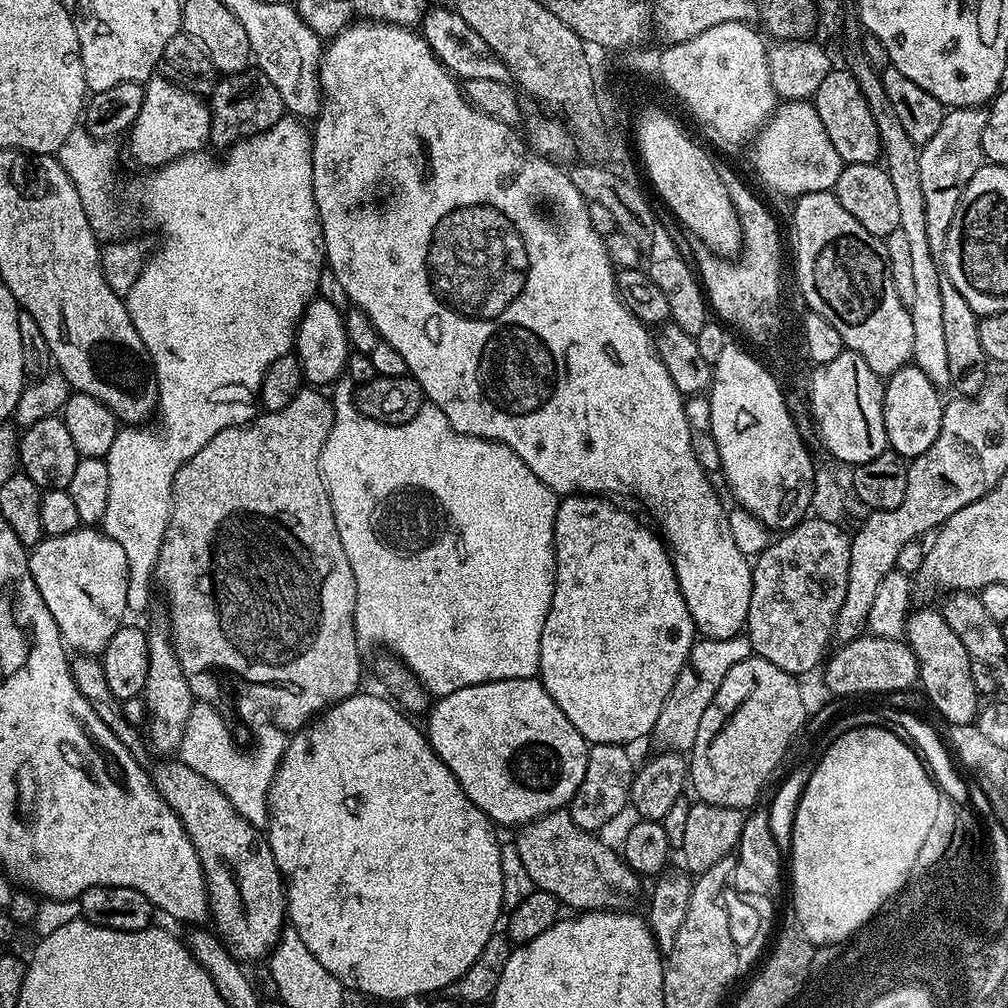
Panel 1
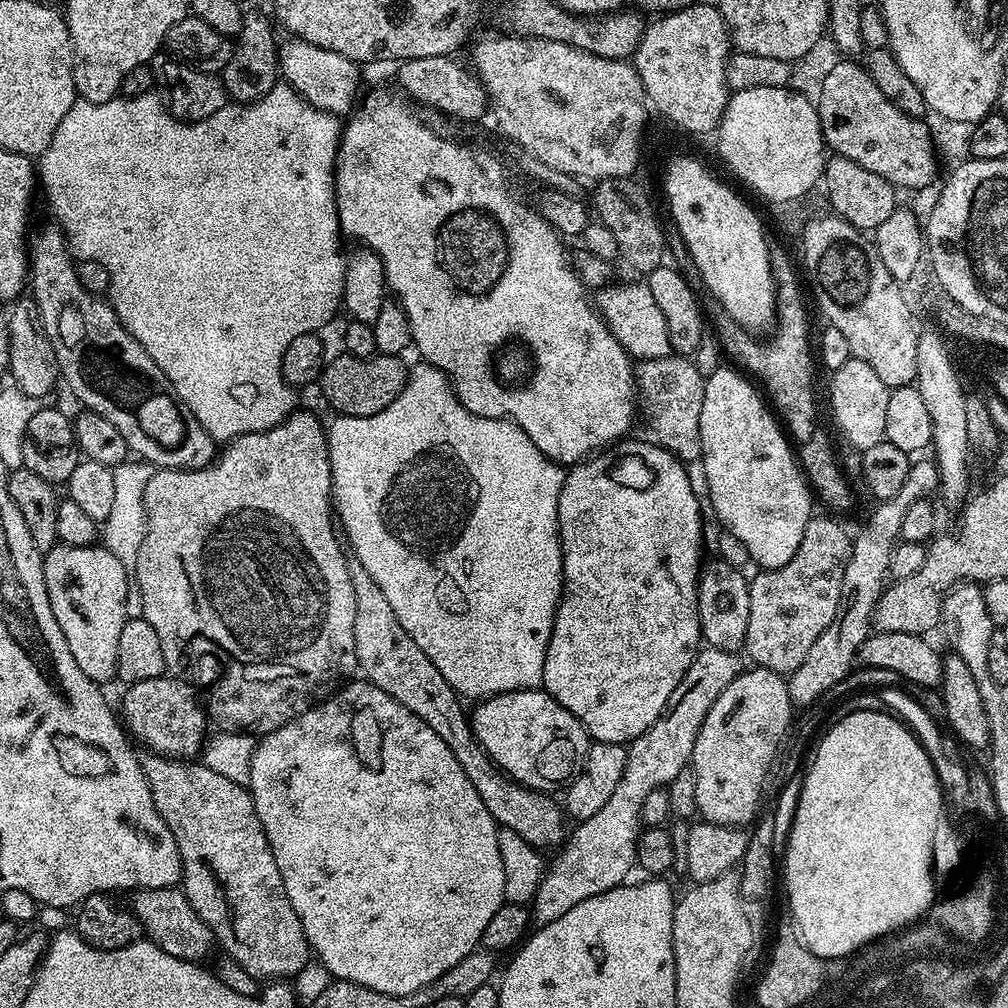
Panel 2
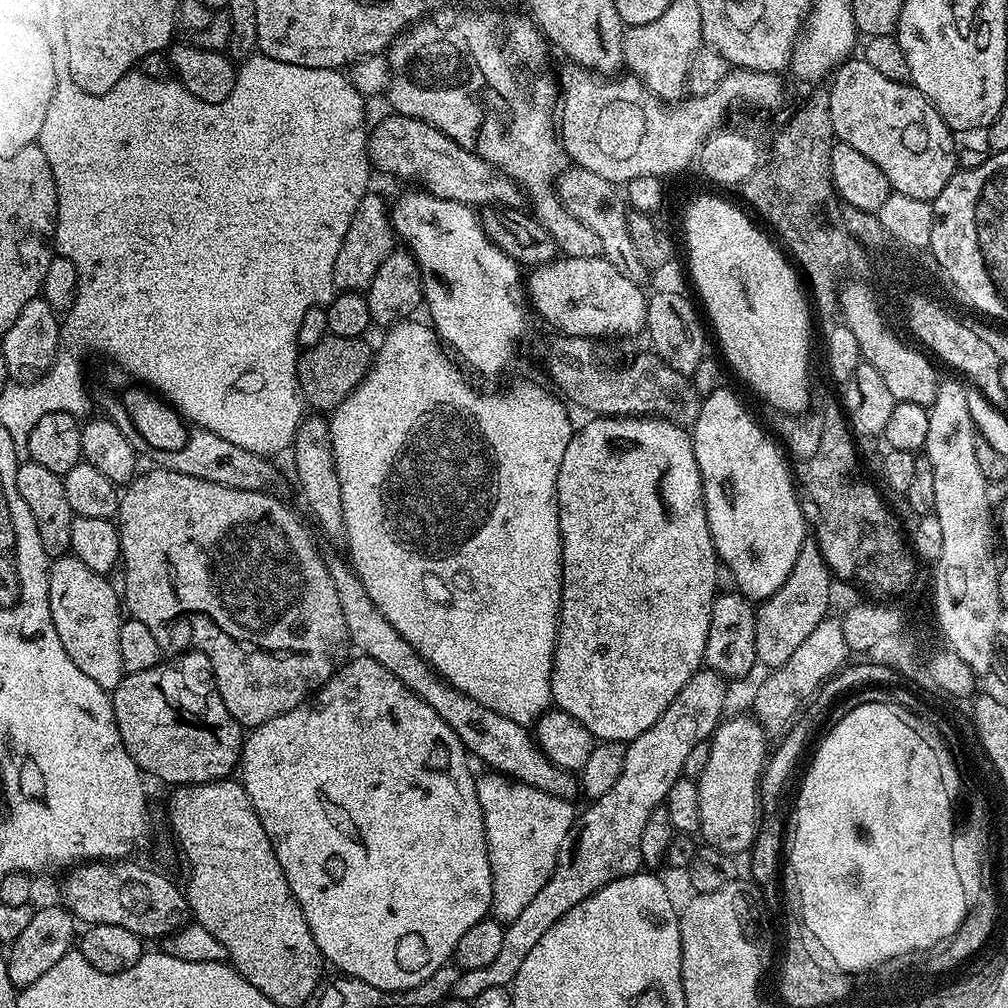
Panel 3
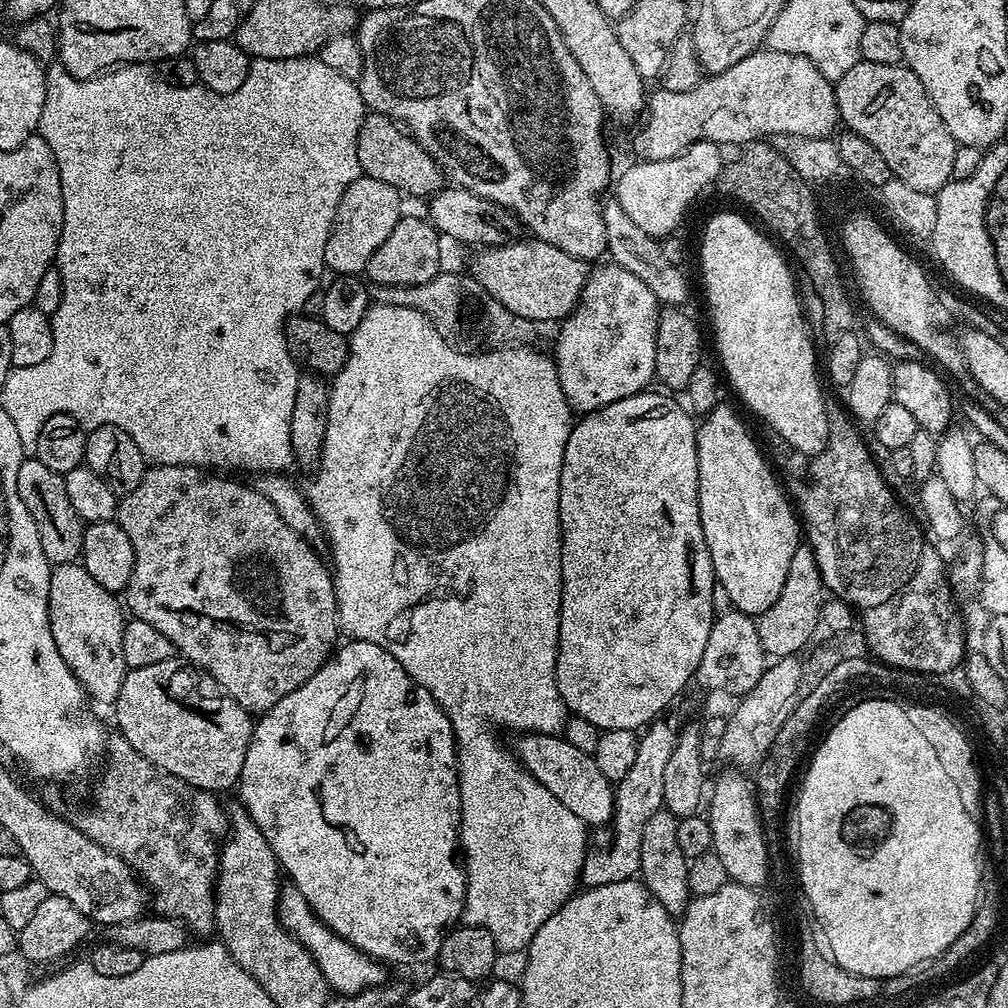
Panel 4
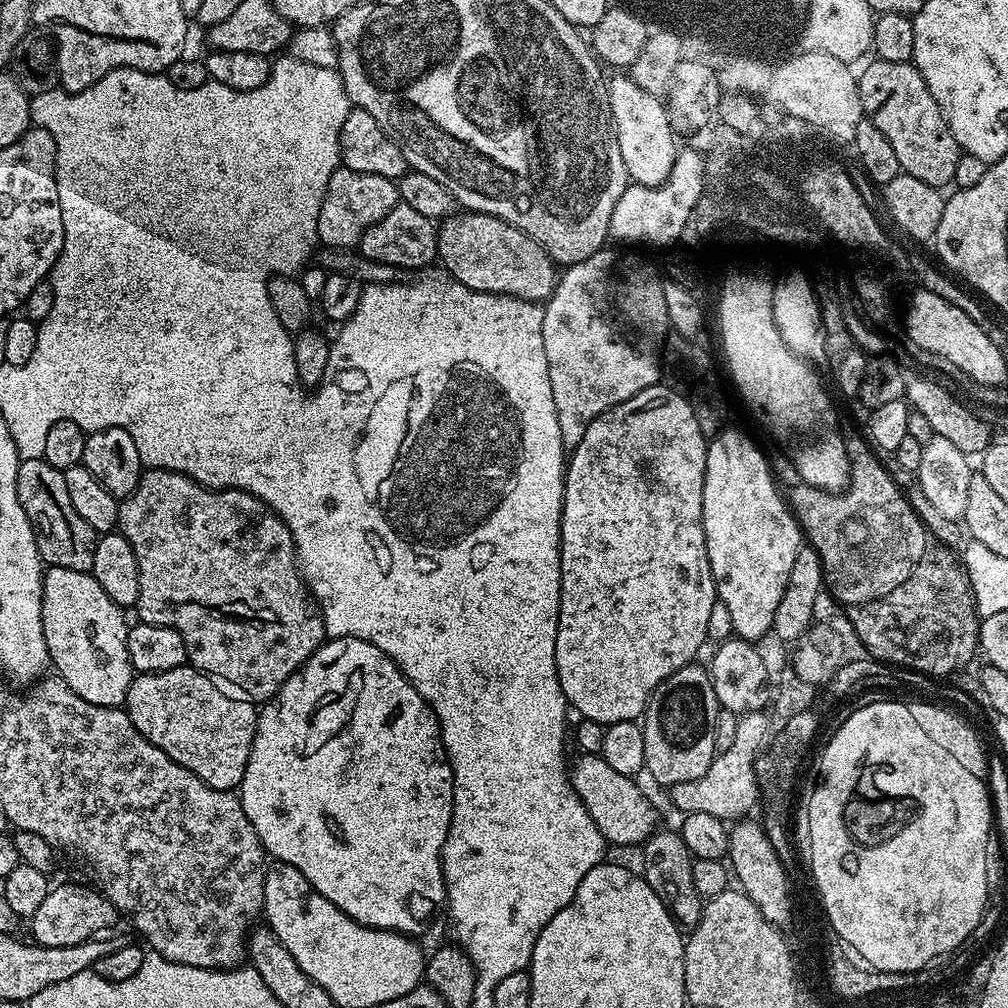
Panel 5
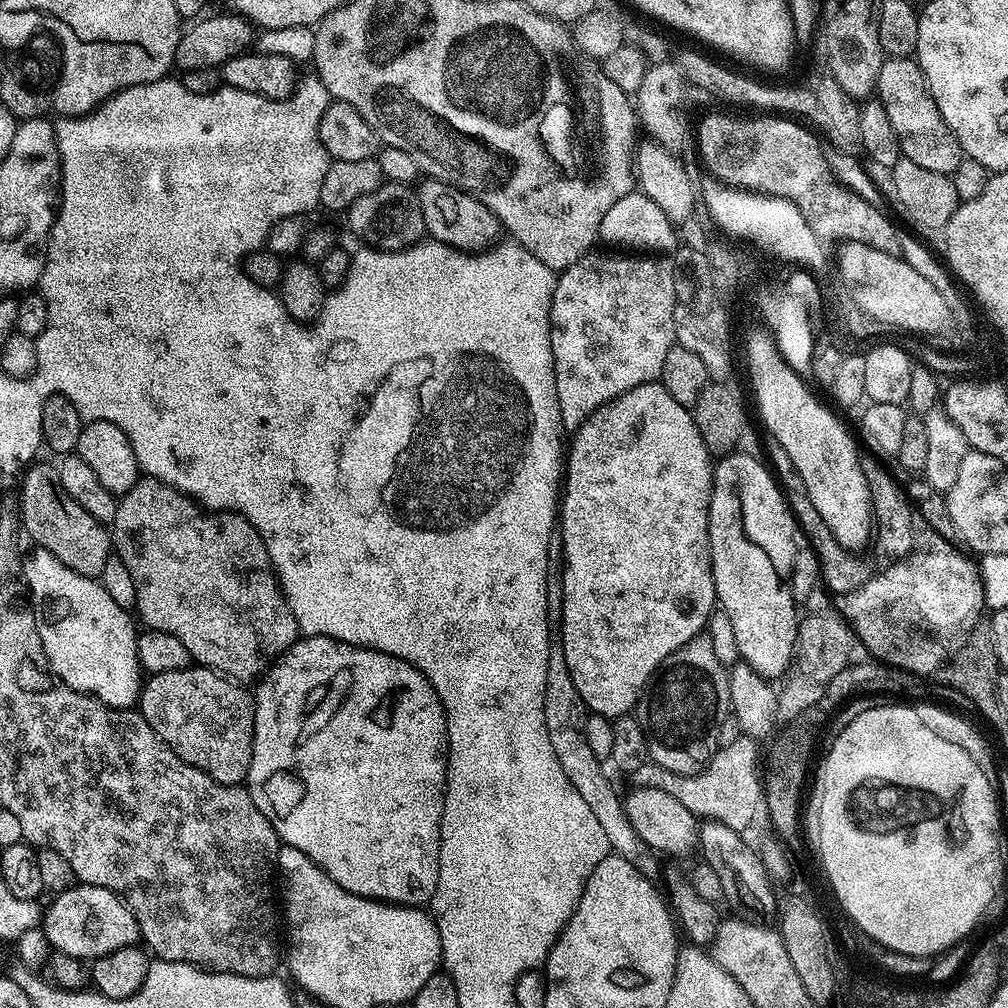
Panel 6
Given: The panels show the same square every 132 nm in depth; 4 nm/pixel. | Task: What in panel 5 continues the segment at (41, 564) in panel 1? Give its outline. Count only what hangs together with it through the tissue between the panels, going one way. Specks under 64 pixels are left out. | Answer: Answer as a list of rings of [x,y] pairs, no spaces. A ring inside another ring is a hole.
[[[49,567],[44,573],[40,602],[44,641],[48,647],[48,659],[55,675],[62,677],[66,686],[70,686],[70,690],[74,690],[78,698],[86,698],[86,702],[107,708],[121,707],[127,701],[134,675],[128,653],[130,624],[129,621],[124,621],[125,609],[119,608],[110,598],[110,594],[106,594],[106,590],[98,586],[91,572],[53,567]]]

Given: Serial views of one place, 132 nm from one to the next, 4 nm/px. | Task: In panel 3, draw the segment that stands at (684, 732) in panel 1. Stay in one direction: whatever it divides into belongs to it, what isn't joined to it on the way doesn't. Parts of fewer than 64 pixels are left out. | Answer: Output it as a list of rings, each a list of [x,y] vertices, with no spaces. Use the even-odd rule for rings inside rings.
[[[701,667],[699,672],[692,675],[690,682],[686,682],[686,686],[682,686],[682,690],[678,690],[678,698],[674,698],[674,702],[670,702],[670,706],[666,706],[666,710],[658,718],[658,722],[654,722],[654,726],[650,726],[650,730],[638,734],[638,738],[627,741],[626,762],[622,762],[622,774],[618,774],[618,782],[614,782],[614,786],[610,786],[610,790],[606,790],[606,794],[602,794],[602,798],[591,801],[585,812],[581,811],[577,815],[575,824],[572,825],[572,829],[568,831],[562,842],[562,850],[556,859],[551,878],[546,882],[546,886],[542,886],[542,890],[538,890],[538,894],[534,894],[534,898],[530,898],[526,910],[522,910],[522,914],[518,914],[518,918],[514,918],[505,927],[502,947],[500,947],[498,955],[484,968],[461,971],[454,989],[454,995],[458,999],[470,1002],[486,990],[508,988],[512,979],[518,974],[522,962],[526,962],[526,954],[530,954],[530,950],[534,950],[538,938],[542,938],[542,934],[546,934],[546,930],[550,930],[550,926],[554,926],[554,922],[558,922],[558,918],[562,918],[562,914],[574,910],[574,906],[578,906],[578,902],[590,898],[590,894],[602,890],[602,886],[641,871],[642,830],[646,830],[646,822],[652,816],[652,812],[661,807],[668,799],[670,786],[674,786],[676,781],[681,779],[687,754],[694,746],[707,741],[716,731],[716,725],[721,723],[722,717],[725,715],[724,703],[728,700],[728,688],[724,684],[727,684],[725,677],[719,676],[712,668]]]

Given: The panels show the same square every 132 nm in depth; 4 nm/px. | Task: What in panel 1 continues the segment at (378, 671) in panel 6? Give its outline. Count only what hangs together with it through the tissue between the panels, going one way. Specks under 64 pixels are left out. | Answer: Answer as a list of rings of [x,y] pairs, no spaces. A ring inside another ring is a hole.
[[[364,690],[355,696],[346,698],[342,702],[332,705],[323,714],[305,724],[303,728],[299,729],[289,739],[284,756],[280,759],[280,765],[274,774],[272,785],[268,791],[266,835],[270,850],[274,854],[274,862],[278,866],[280,875],[284,877],[287,923],[296,931],[298,938],[302,938],[302,942],[306,942],[306,947],[309,948],[310,954],[314,954],[314,958],[318,958],[318,962],[322,962],[322,966],[326,966],[326,970],[330,970],[330,974],[334,974],[334,978],[338,978],[338,982],[344,985],[345,989],[352,991],[353,988],[356,992],[365,992],[366,995],[377,996],[380,1000],[408,1000],[411,996],[424,996],[427,992],[440,994],[445,990],[451,989],[456,981],[462,978],[462,974],[466,974],[466,970],[470,970],[470,966],[474,966],[478,954],[482,954],[486,942],[490,942],[490,938],[497,931],[496,923],[499,920],[501,923],[502,909],[504,908],[504,899],[502,898],[502,878],[504,875],[502,874],[502,858],[500,857],[502,844],[501,841],[496,841],[497,829],[494,827],[492,821],[489,820],[485,812],[478,810],[478,806],[474,806],[474,802],[470,802],[470,798],[466,798],[462,786],[458,786],[458,778],[454,778],[454,774],[450,774],[450,770],[438,758],[438,754],[434,754],[434,750],[428,745],[427,735],[421,729],[419,732],[408,721],[411,719],[391,699],[385,698],[383,695],[380,696],[371,696],[367,690]]]

